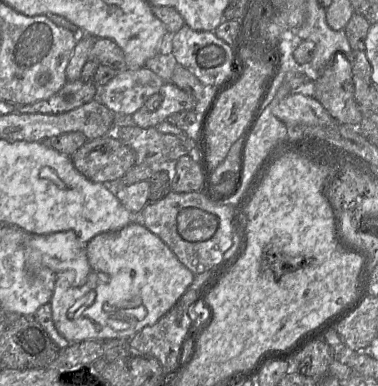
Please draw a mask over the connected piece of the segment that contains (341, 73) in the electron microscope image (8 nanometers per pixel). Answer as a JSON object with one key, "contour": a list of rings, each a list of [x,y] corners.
{"contour":[[[337,52],[312,81],[291,93],[314,97],[340,124],[358,126],[362,113],[354,96],[352,66],[346,55]]]}

